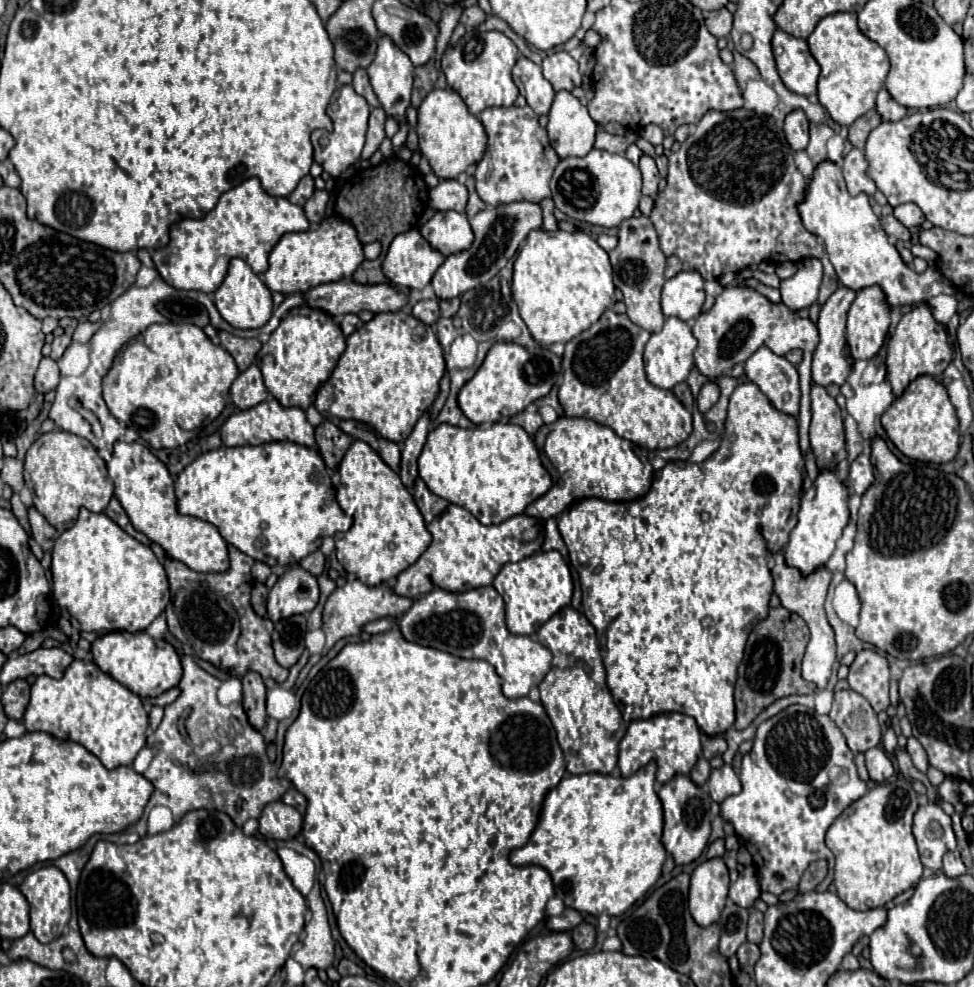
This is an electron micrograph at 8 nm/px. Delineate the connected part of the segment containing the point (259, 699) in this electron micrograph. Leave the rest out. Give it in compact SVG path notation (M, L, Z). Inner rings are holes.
M246 672L242 676L242 690L244 690L244 710L248 720L254 728L262 730L266 724L266 686L258 672Z

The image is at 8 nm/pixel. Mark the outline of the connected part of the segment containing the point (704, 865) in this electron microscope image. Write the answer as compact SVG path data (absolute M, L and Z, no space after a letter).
M722 858L700 862L690 874L688 908L700 926L714 924L726 904L728 896L728 868Z

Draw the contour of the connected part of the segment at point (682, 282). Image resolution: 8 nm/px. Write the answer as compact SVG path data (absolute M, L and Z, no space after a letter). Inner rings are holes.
M682 270L674 278L666 280L662 288L664 316L676 316L688 322L700 314L702 304L704 304L704 280L698 272Z

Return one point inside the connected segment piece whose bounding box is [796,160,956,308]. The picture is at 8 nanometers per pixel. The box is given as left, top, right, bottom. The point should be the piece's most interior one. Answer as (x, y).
(859, 250)

